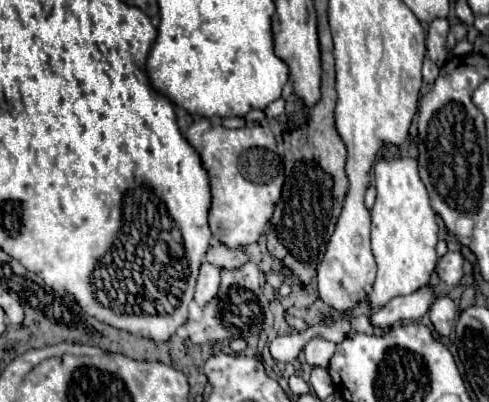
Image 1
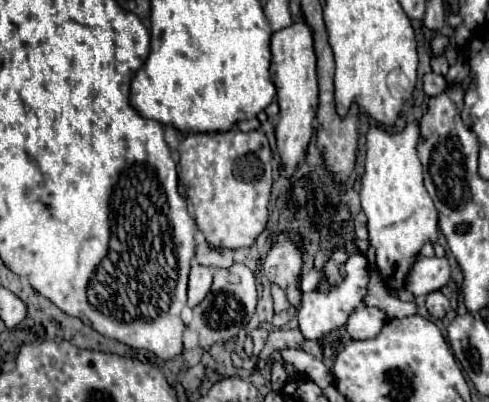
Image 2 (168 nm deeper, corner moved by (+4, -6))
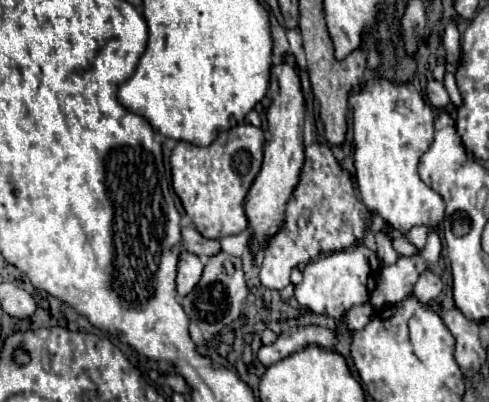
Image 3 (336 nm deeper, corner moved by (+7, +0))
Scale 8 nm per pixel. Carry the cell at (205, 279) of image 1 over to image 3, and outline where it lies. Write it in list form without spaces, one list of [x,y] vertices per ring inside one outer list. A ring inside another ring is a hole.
[[[190,252],[180,254],[178,278],[176,278],[176,290],[178,290],[180,298],[184,298],[188,292],[192,292],[192,288],[198,284],[200,276],[202,276],[202,270],[204,270],[204,264],[196,254],[190,254]]]

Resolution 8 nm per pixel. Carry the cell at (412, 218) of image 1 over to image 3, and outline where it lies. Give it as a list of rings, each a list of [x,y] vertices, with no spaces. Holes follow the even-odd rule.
[[[372,78],[360,92],[352,92],[354,166],[364,206],[382,216],[394,230],[406,234],[412,226],[438,226],[444,218],[444,200],[418,176],[418,160],[432,144],[434,110],[412,84],[392,84]]]

